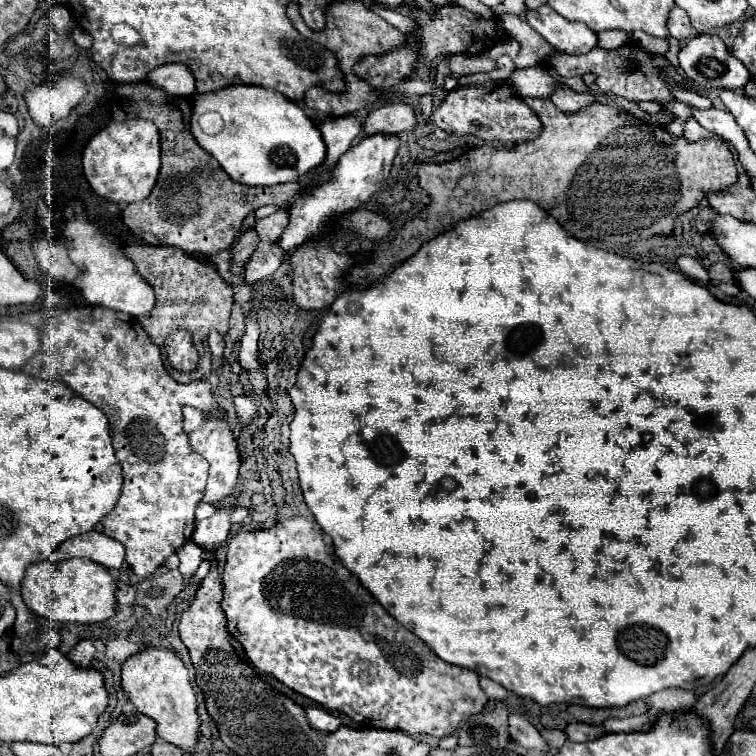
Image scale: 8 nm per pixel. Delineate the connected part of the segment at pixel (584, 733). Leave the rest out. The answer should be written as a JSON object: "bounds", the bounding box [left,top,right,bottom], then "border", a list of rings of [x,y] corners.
{"bounds":[565,722,605,742],"border":[[[571,722],[571,724],[567,724],[565,734],[573,742],[591,742],[591,740],[601,738],[605,734],[605,728],[603,726],[589,726],[589,724],[581,724],[581,722]]]}

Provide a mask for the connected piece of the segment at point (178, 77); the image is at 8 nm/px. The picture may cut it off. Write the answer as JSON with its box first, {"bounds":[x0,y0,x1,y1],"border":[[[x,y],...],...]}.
{"bounds":[145,62,195,96],"border":[[[169,62],[153,68],[149,76],[145,78],[149,84],[155,84],[157,88],[169,92],[171,96],[191,96],[195,92],[195,80],[189,72],[189,66],[179,62]]]}

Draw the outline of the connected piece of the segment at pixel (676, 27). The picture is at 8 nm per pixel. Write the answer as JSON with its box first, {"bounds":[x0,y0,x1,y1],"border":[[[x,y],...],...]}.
{"bounds":[667,4,693,40],"border":[[[677,4],[671,8],[671,14],[669,14],[669,20],[667,20],[667,30],[669,30],[669,36],[681,40],[681,38],[689,38],[693,36],[693,28],[691,28],[691,22],[689,22],[689,16],[685,14],[685,10],[681,10]]]}

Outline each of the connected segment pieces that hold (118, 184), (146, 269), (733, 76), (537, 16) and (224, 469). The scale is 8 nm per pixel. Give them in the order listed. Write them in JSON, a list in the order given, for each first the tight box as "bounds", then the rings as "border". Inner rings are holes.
[{"bounds":[83,122,159,202],"border":[[[111,122],[95,134],[83,150],[83,174],[91,188],[111,202],[137,202],[149,196],[159,174],[159,132],[153,122]]]},{"bounds":[125,242,233,382],"border":[[[133,242],[125,246],[127,256],[135,262],[139,274],[153,286],[155,290],[155,312],[141,316],[139,322],[141,326],[147,330],[147,334],[151,336],[153,342],[157,342],[159,346],[163,346],[165,338],[173,332],[173,330],[189,330],[193,344],[199,352],[199,364],[195,368],[195,372],[179,372],[175,368],[171,368],[167,364],[167,370],[173,378],[177,378],[179,382],[189,382],[193,378],[205,378],[211,370],[211,352],[207,346],[207,334],[211,328],[219,330],[221,334],[227,334],[229,330],[229,314],[231,314],[231,306],[233,306],[233,286],[227,284],[213,266],[191,258],[189,254],[185,254],[179,248],[173,246],[151,246],[151,244],[141,244],[141,242]]]},{"bounds":[679,34,751,90],"border":[[[699,34],[691,40],[687,40],[687,44],[679,52],[679,66],[685,72],[685,76],[689,76],[691,84],[697,90],[705,90],[705,88],[713,90],[713,88],[721,88],[721,86],[733,86],[733,90],[735,90],[735,88],[739,88],[739,84],[747,84],[751,78],[745,64],[741,64],[741,60],[737,60],[729,54],[729,48],[721,42],[721,38],[709,36],[709,34]]]},{"bounds":[527,6,597,54],"border":[[[549,6],[527,10],[527,22],[557,50],[565,54],[585,54],[595,48],[597,34],[589,32],[585,24],[573,24]]]},{"bounds":[183,406,239,504],"border":[[[183,406],[183,428],[189,434],[189,440],[193,448],[207,458],[209,466],[209,480],[205,487],[203,502],[207,504],[219,504],[237,490],[237,480],[239,480],[239,452],[237,452],[237,442],[233,438],[233,432],[227,426],[227,420],[211,420],[203,424],[203,414],[197,412],[191,406]]]}]

